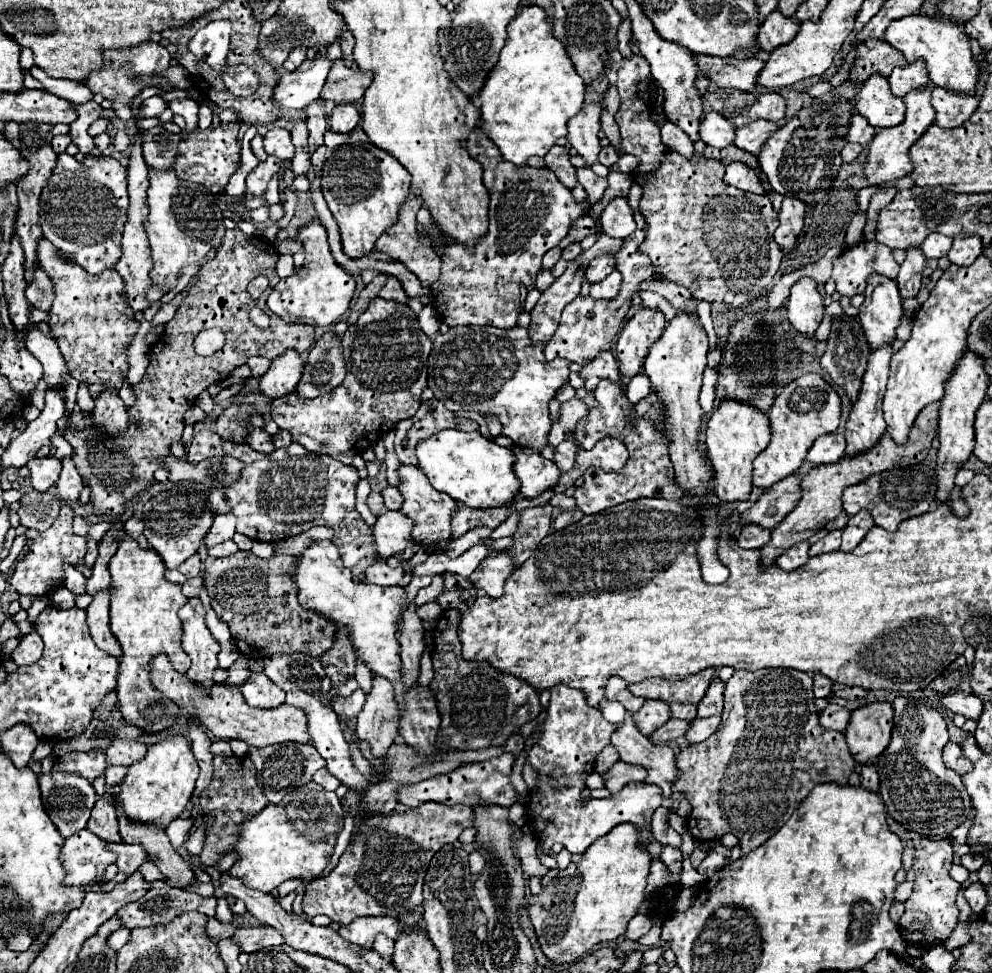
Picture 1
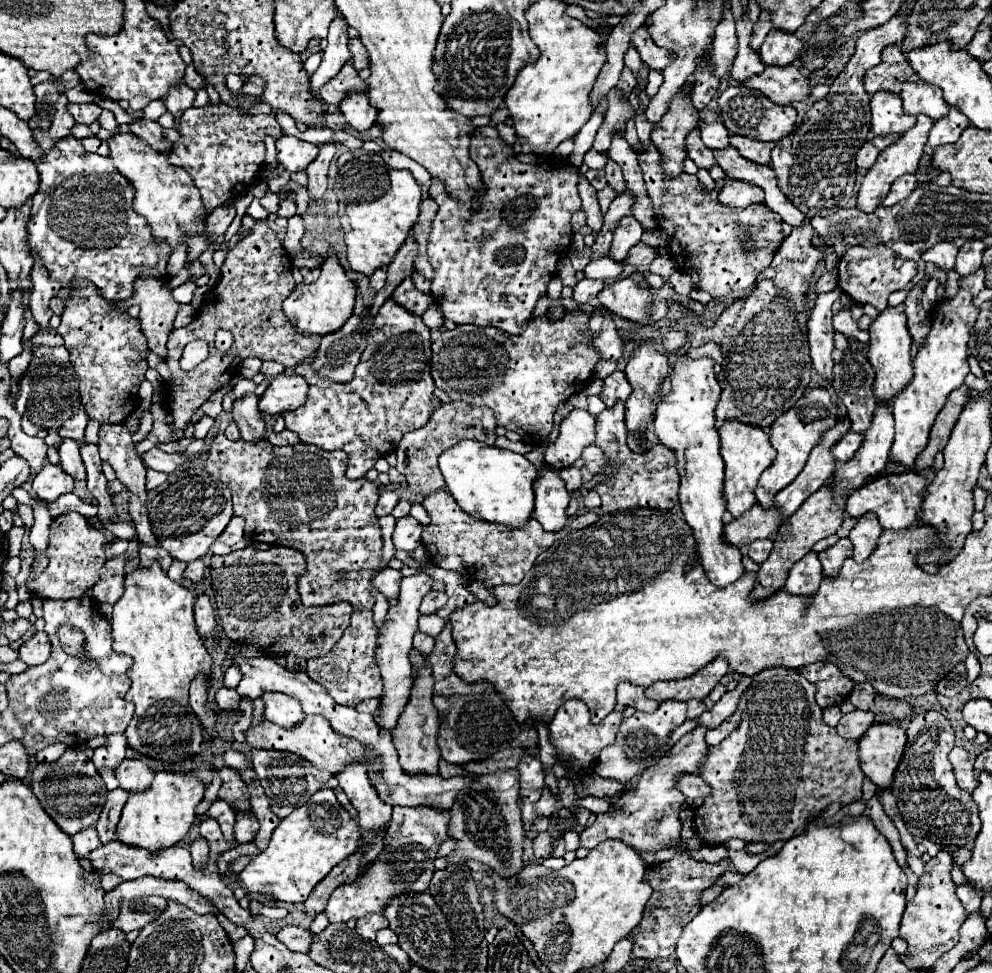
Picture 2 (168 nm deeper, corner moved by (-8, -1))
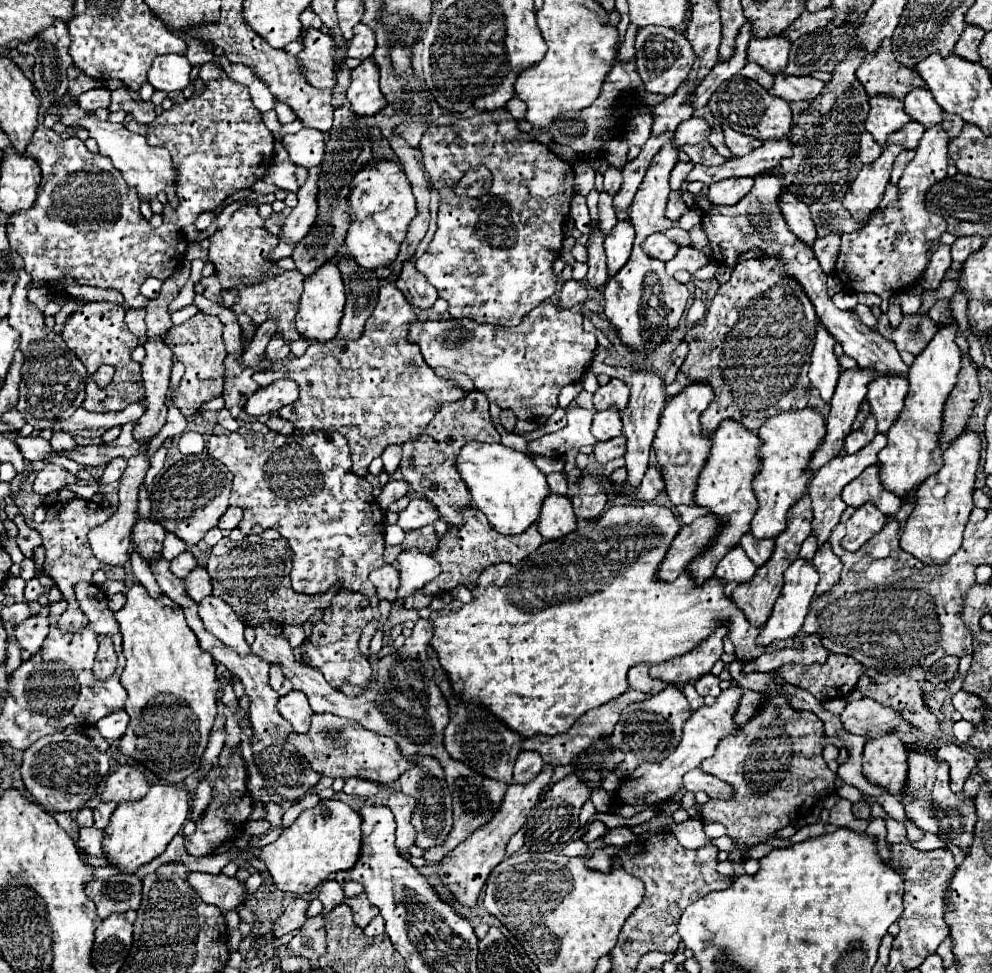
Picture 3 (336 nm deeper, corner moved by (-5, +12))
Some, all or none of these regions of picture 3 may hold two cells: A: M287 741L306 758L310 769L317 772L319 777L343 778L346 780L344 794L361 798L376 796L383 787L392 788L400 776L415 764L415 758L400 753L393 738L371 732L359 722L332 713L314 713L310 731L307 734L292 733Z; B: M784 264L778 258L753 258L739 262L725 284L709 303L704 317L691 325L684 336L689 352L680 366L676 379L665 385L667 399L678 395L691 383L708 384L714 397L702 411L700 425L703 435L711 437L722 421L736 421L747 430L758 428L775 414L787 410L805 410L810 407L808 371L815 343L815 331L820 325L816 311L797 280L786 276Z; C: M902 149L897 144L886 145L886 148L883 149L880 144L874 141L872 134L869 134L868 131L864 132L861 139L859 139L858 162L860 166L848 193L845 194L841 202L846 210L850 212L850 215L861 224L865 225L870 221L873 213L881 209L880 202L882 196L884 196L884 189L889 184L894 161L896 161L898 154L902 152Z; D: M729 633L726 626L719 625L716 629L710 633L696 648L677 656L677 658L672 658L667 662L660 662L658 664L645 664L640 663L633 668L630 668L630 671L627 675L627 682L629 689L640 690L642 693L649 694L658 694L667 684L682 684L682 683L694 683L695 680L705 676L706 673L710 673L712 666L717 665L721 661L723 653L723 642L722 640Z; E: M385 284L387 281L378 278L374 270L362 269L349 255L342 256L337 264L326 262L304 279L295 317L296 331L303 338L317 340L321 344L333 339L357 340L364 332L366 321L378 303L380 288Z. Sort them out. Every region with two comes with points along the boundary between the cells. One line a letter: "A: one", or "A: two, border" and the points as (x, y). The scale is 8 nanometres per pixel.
A: two, border (346, 780), (354, 776), (368, 778), (383, 786)
B: one
C: two, border (883, 149), (880, 155), (871, 163), (860, 165)
D: two, border (650, 665), (648, 668), (649, 674), (654, 678), (661, 679), (666, 684)
E: two, border (337, 264), (344, 286), (344, 307), (341, 319), (338, 322), (335, 338)

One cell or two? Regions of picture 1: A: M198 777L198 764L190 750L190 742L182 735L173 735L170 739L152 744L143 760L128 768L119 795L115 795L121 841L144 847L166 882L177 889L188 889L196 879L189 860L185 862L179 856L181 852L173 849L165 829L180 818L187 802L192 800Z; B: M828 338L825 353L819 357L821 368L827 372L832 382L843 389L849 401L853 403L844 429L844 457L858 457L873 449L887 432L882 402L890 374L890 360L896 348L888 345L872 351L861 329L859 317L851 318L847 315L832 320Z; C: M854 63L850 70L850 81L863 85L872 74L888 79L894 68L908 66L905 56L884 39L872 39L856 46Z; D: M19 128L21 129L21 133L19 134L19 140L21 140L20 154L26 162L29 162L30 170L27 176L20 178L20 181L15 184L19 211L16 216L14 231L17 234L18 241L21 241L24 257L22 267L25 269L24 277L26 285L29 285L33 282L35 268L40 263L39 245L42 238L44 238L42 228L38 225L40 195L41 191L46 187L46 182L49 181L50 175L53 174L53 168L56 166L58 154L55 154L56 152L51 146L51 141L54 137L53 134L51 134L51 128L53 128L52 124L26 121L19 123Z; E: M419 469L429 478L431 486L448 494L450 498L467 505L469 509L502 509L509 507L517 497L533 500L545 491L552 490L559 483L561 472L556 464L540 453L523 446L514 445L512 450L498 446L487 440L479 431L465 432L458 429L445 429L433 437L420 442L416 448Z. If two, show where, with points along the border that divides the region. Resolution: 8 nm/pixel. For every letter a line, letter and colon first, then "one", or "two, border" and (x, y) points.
A: two, border (117, 804), (121, 814), (128, 820), (138, 824), (153, 824), (164, 831)
B: two, border (872, 351), (868, 355), (858, 396), (853, 403)
C: one
D: one
E: two, border (512, 450), (515, 457), (513, 464), (514, 475), (519, 481), (519, 495)

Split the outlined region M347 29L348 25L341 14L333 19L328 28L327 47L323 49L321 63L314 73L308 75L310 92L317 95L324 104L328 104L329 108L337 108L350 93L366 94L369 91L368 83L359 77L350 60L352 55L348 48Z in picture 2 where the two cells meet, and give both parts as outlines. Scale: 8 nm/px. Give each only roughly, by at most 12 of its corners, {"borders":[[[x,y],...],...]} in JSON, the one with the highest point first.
{"borders":[[[341,14],[329,25],[321,63],[308,75],[312,95],[338,75],[352,55]],[[347,61],[317,95],[337,108],[350,93],[369,85]]]}

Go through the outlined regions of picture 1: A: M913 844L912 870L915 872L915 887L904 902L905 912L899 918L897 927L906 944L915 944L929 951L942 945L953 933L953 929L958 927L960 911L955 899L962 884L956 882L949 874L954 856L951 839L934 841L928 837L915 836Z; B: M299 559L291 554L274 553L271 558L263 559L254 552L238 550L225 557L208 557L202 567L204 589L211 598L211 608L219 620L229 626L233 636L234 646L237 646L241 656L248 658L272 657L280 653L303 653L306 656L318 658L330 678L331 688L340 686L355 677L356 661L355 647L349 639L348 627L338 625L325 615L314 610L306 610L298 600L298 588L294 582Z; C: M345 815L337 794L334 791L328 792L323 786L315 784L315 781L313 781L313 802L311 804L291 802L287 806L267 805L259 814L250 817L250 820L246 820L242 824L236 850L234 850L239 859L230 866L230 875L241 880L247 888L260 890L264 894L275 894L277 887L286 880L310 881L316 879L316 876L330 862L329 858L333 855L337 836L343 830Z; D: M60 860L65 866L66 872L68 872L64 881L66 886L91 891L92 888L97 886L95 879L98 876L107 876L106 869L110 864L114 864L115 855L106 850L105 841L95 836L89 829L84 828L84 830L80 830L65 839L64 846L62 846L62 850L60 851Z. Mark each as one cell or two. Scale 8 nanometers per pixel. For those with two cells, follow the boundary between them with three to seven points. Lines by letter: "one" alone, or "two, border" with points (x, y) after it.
A: one
B: two, border (339, 626), (334, 634), (331, 645), (317, 657)
C: one
D: one

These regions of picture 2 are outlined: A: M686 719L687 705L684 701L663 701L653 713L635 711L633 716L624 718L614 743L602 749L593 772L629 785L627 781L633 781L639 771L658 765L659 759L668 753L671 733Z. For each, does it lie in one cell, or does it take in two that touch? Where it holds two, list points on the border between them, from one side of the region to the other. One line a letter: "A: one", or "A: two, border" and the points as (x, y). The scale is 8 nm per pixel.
A: one

